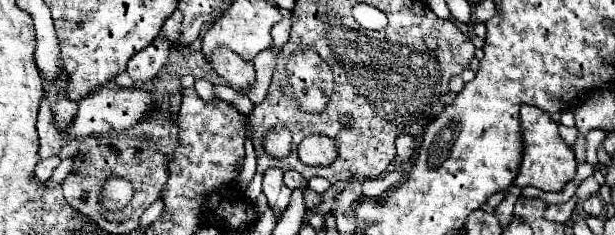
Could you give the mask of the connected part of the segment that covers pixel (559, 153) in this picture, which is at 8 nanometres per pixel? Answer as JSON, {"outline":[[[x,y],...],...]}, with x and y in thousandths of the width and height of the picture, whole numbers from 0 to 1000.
{"outline":[[[847,451],[847,536],[850,536],[850,596],[854,596],[854,638],[850,638],[850,689],[844,715],[844,740],[837,757],[837,791],[870,791],[886,817],[909,817],[915,791],[932,766],[938,681],[932,655],[932,630],[915,604],[906,553],[906,519],[867,451]]]}

